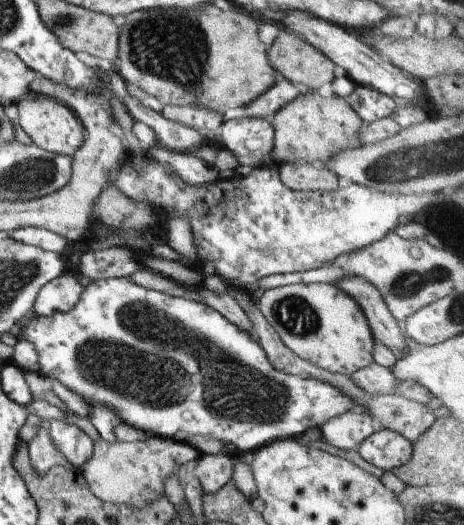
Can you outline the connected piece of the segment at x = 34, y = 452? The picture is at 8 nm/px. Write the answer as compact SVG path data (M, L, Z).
M39 427L37 433L35 433L35 437L33 437L31 441L27 441L27 453L29 465L35 469L37 475L45 475L53 466L61 466L71 470L75 469L74 466L53 447L51 437L49 437L49 431L45 429L45 427Z

